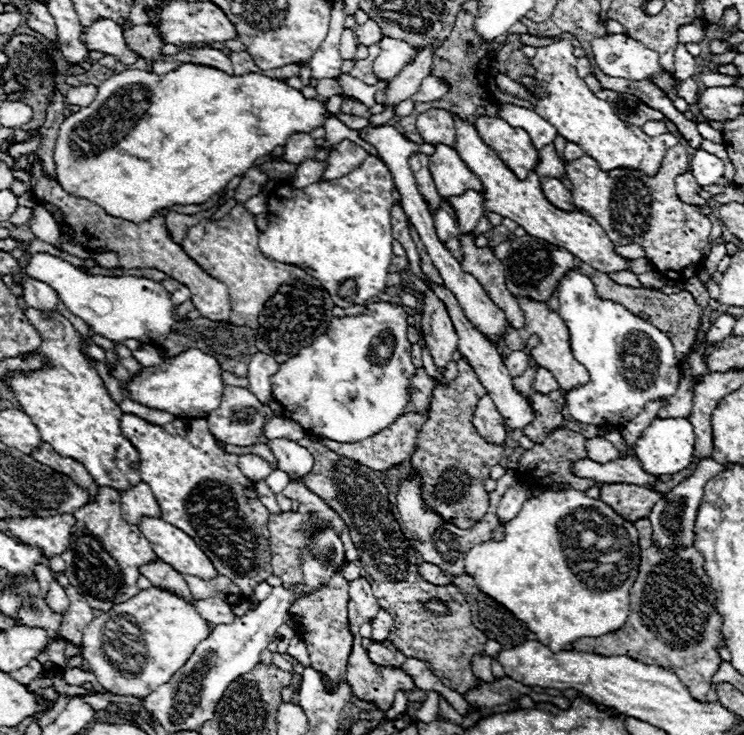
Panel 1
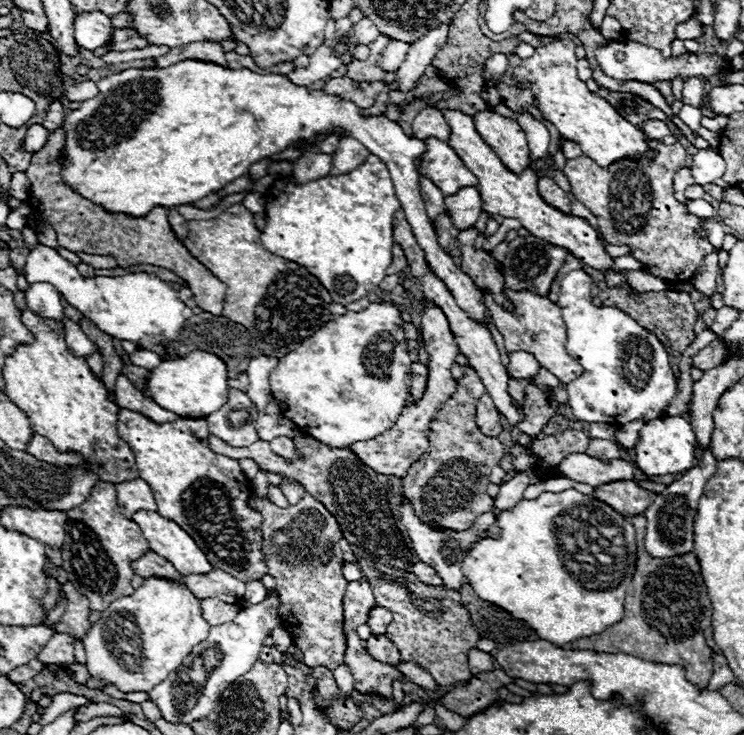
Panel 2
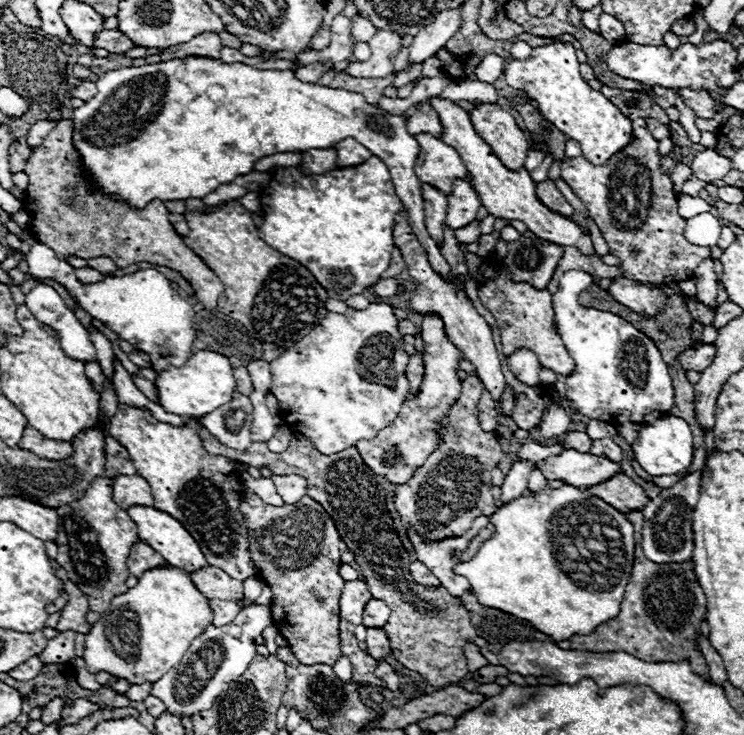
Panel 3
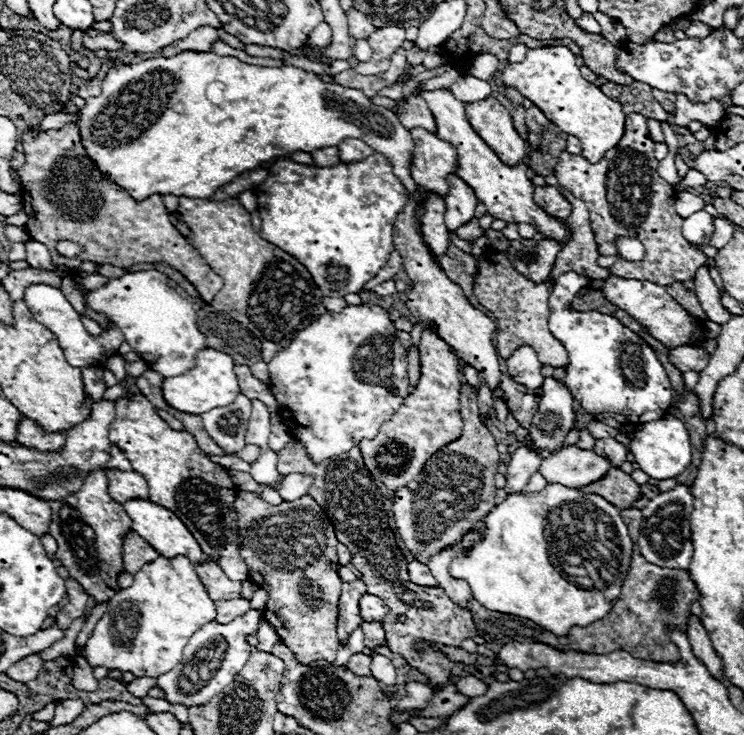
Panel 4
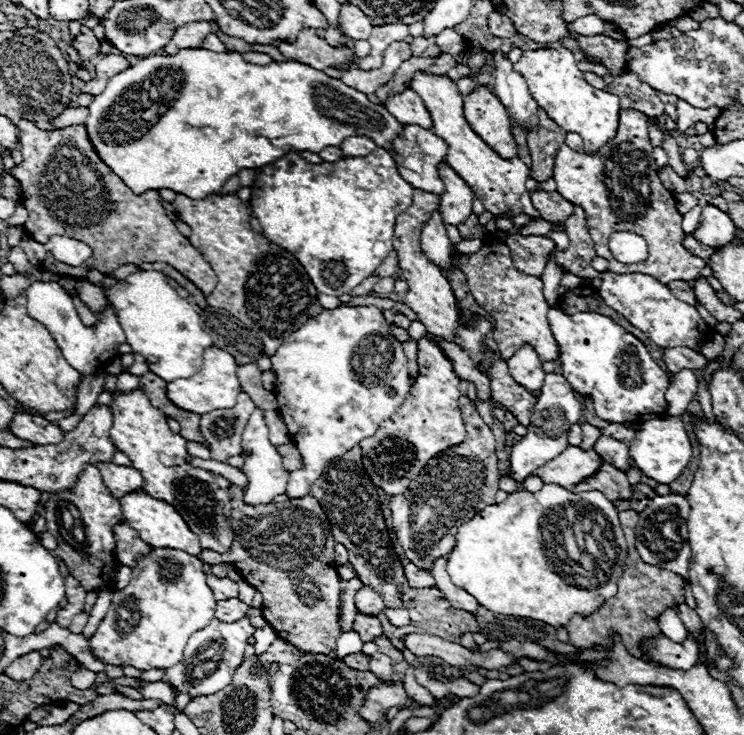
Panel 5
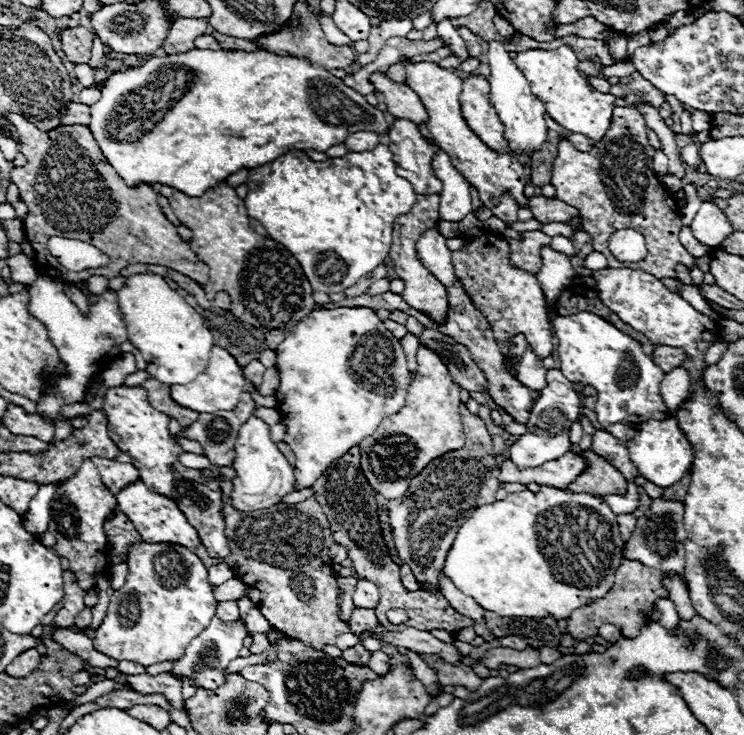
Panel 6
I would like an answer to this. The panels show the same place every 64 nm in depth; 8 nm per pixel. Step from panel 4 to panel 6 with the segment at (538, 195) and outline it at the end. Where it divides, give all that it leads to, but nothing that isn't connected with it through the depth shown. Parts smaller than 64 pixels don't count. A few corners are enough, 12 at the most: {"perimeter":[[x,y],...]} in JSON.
{"perimeter":[[544,196],[528,198],[532,216],[542,222],[570,222],[574,206]]}

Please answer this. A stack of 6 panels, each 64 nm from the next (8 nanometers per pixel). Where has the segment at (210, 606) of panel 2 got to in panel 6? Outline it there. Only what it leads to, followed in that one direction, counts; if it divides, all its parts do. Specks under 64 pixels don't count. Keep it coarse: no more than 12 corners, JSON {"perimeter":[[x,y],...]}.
{"perimeter":[[234,600],[220,602],[216,616],[226,622],[240,618],[238,604]]}

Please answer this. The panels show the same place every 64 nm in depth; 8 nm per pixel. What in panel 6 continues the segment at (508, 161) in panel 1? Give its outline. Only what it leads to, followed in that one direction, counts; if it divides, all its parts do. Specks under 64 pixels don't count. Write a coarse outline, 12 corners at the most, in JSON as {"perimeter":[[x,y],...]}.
{"perimeter":[[488,78],[462,80],[462,114],[480,140],[506,154]]}

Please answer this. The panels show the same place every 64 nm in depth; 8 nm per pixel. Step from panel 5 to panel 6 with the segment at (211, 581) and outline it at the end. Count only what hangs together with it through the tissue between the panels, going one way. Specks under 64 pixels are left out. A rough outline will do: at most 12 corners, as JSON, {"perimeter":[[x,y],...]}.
{"perimeter":[[236,578],[212,584],[216,600],[240,600],[246,590]]}

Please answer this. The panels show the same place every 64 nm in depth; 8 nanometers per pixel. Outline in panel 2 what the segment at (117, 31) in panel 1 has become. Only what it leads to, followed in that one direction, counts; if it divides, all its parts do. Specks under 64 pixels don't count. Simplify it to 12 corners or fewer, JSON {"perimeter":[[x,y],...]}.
{"perimeter":[[102,12],[74,14],[74,40],[84,50],[104,46],[114,30]]}

